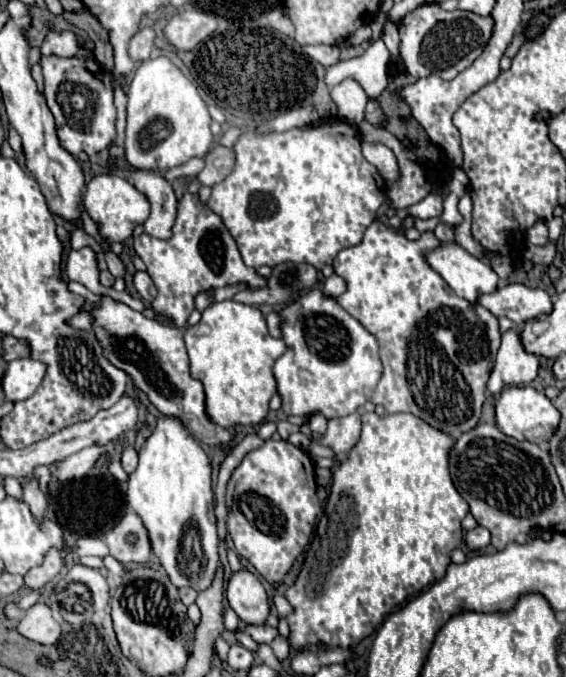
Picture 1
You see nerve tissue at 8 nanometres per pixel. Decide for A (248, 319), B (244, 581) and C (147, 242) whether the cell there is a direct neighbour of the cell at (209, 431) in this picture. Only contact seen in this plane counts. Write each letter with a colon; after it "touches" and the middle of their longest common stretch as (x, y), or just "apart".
A: touches (203, 385)
B: apart
C: touches (177, 327)

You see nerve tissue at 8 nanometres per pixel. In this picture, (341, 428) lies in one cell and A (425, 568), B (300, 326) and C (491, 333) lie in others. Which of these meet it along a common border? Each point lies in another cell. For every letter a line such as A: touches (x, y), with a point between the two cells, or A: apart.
A: touches (358, 436)
B: touches (344, 416)
C: apart

